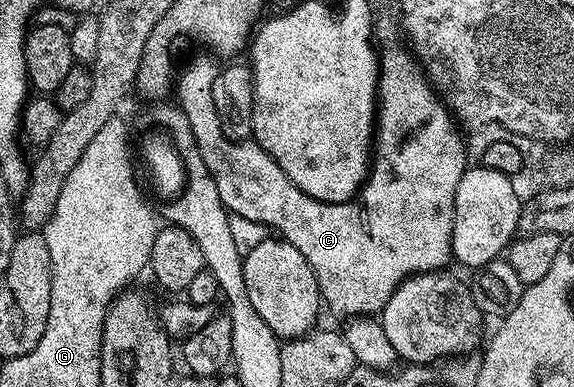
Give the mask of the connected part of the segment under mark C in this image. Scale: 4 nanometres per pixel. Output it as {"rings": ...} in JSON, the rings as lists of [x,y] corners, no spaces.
{"rings":[[[378,22],[375,39],[379,44],[379,74],[375,107],[375,150],[371,155],[368,179],[359,194],[348,203],[324,203],[312,199],[289,180],[276,161],[256,141],[234,141],[223,133],[211,85],[219,70],[216,58],[197,55],[175,79],[176,102],[187,115],[199,154],[214,178],[219,197],[229,215],[259,221],[267,229],[273,227],[280,238],[286,239],[311,265],[321,290],[324,306],[345,317],[365,317],[380,312],[391,293],[404,279],[422,271],[440,271],[453,259],[453,218],[455,189],[461,174],[467,170],[467,143],[457,130],[450,110],[433,90],[425,68],[417,62],[412,50],[403,42],[398,24]]]}

